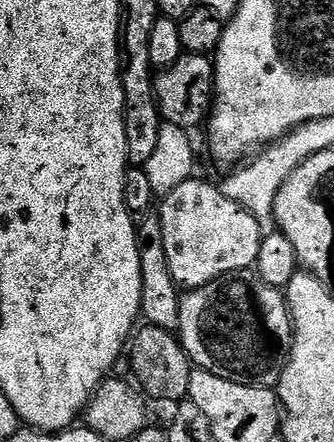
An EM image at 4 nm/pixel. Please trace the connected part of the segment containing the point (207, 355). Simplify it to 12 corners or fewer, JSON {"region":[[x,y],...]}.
{"region":[[253,271],[181,298],[196,368],[276,390],[293,353],[282,290]]}

